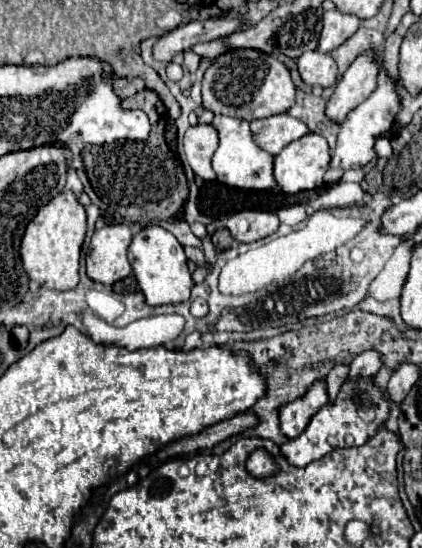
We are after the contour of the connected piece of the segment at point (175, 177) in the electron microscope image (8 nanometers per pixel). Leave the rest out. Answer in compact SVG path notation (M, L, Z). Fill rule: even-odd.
M142 90L130 100L122 102L122 108L142 108L148 106L148 118L152 124L150 136L144 142L112 142L110 146L84 146L82 162L84 172L100 196L100 200L124 216L128 222L146 226L150 222L174 220L188 198L188 182L180 160L170 152L164 140L166 126L166 106L160 96L152 90Z

